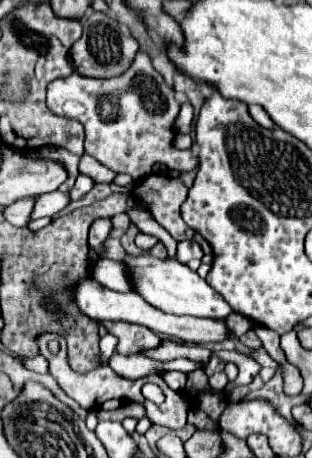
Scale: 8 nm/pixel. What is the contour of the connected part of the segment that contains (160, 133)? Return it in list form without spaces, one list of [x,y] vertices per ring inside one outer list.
[[[138,53],[130,65],[130,71],[118,79],[84,79],[82,75],[72,73],[70,77],[52,81],[46,91],[46,103],[54,115],[78,119],[86,129],[86,153],[94,155],[94,159],[116,173],[128,173],[132,179],[140,179],[142,175],[150,175],[154,163],[164,163],[169,169],[182,174],[198,165],[198,157],[190,149],[180,150],[174,147],[174,121],[180,113],[180,103],[174,97],[174,89],[166,85],[164,77],[152,67],[150,57],[144,53]]]

